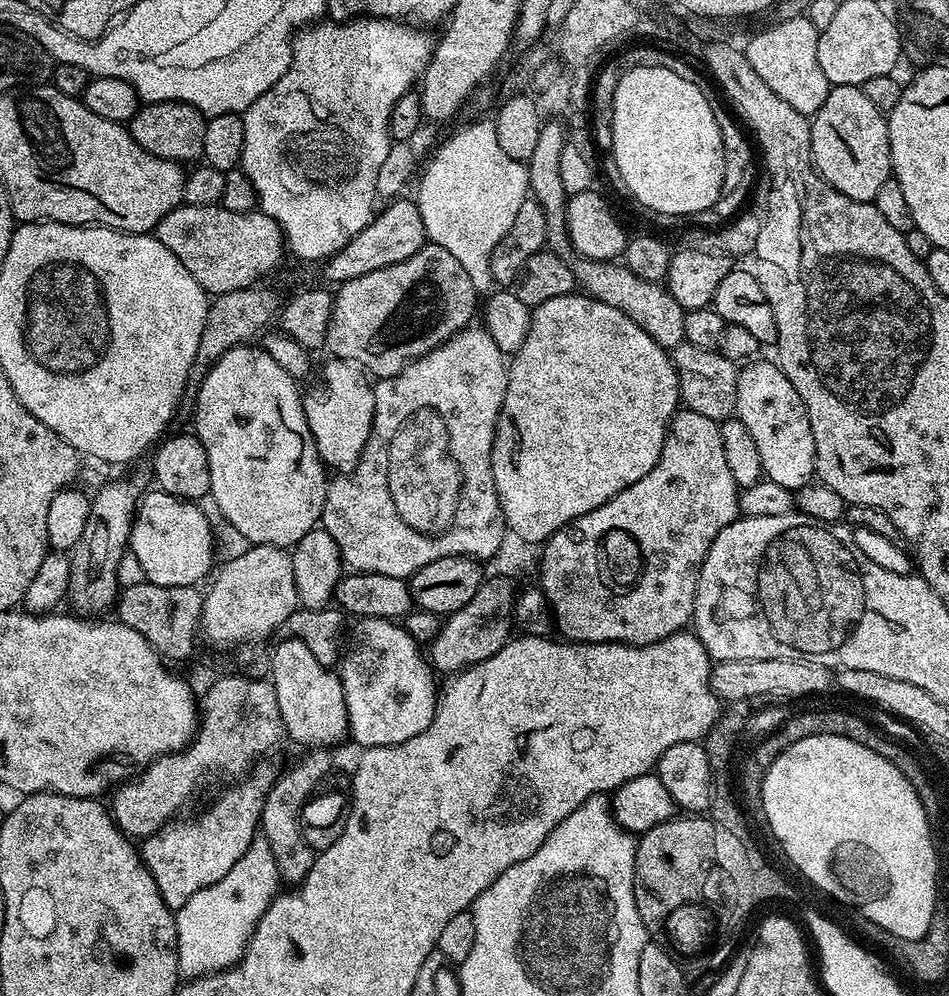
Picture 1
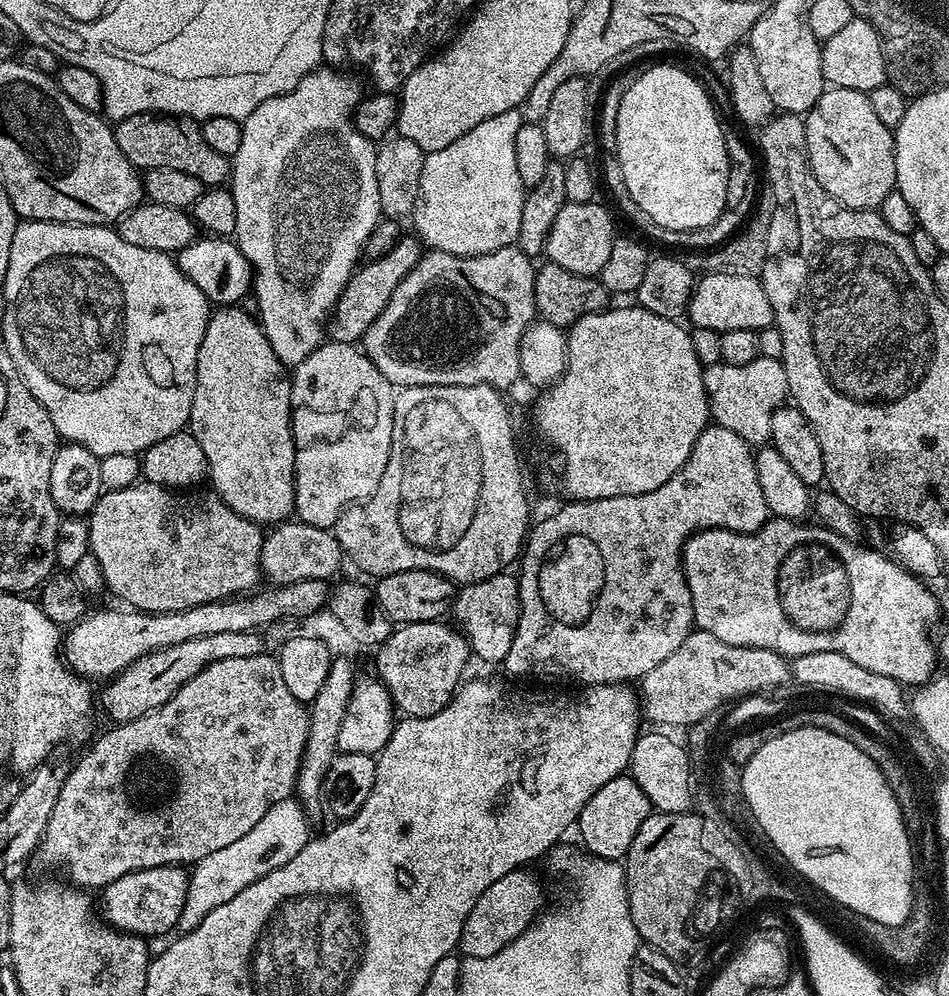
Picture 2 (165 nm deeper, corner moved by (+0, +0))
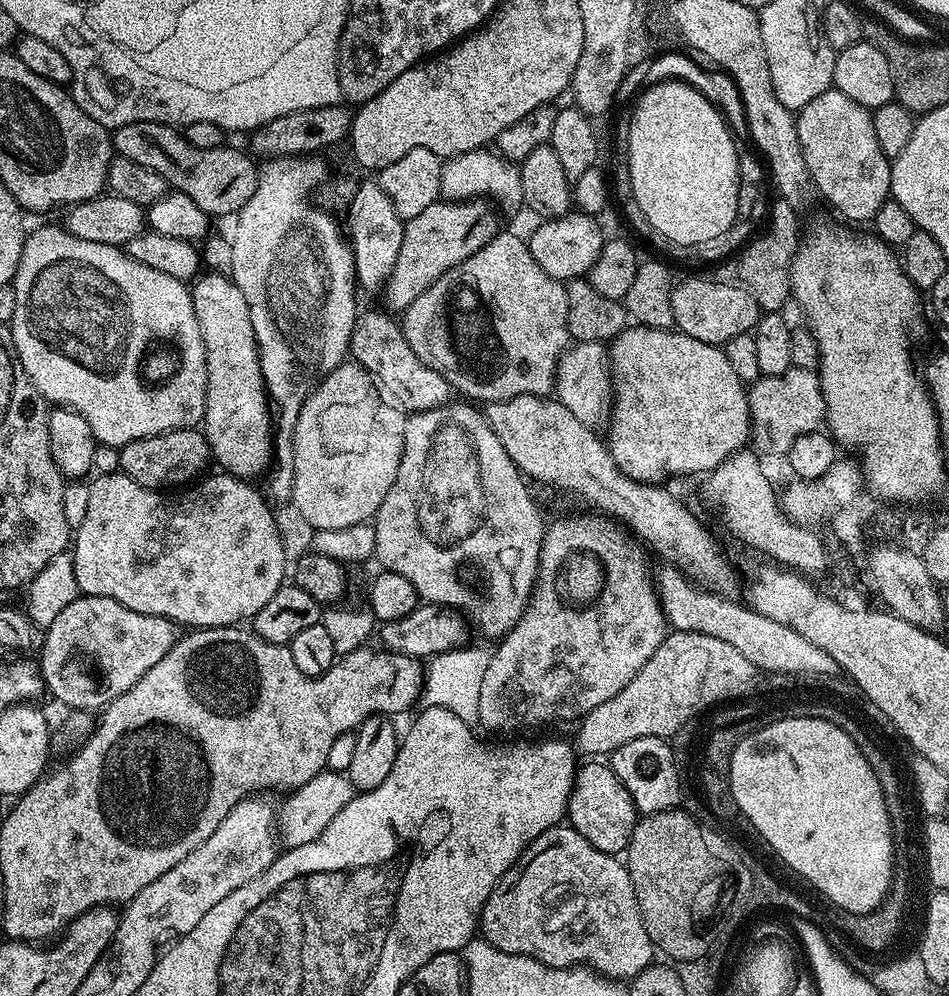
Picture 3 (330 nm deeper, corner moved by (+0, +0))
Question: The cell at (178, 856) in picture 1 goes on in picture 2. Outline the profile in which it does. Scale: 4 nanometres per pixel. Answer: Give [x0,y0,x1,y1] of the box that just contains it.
[102,864,189,938]

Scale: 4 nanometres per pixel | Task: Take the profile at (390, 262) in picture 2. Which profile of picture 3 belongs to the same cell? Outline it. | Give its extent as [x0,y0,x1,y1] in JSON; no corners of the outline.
[382,198,502,314]

